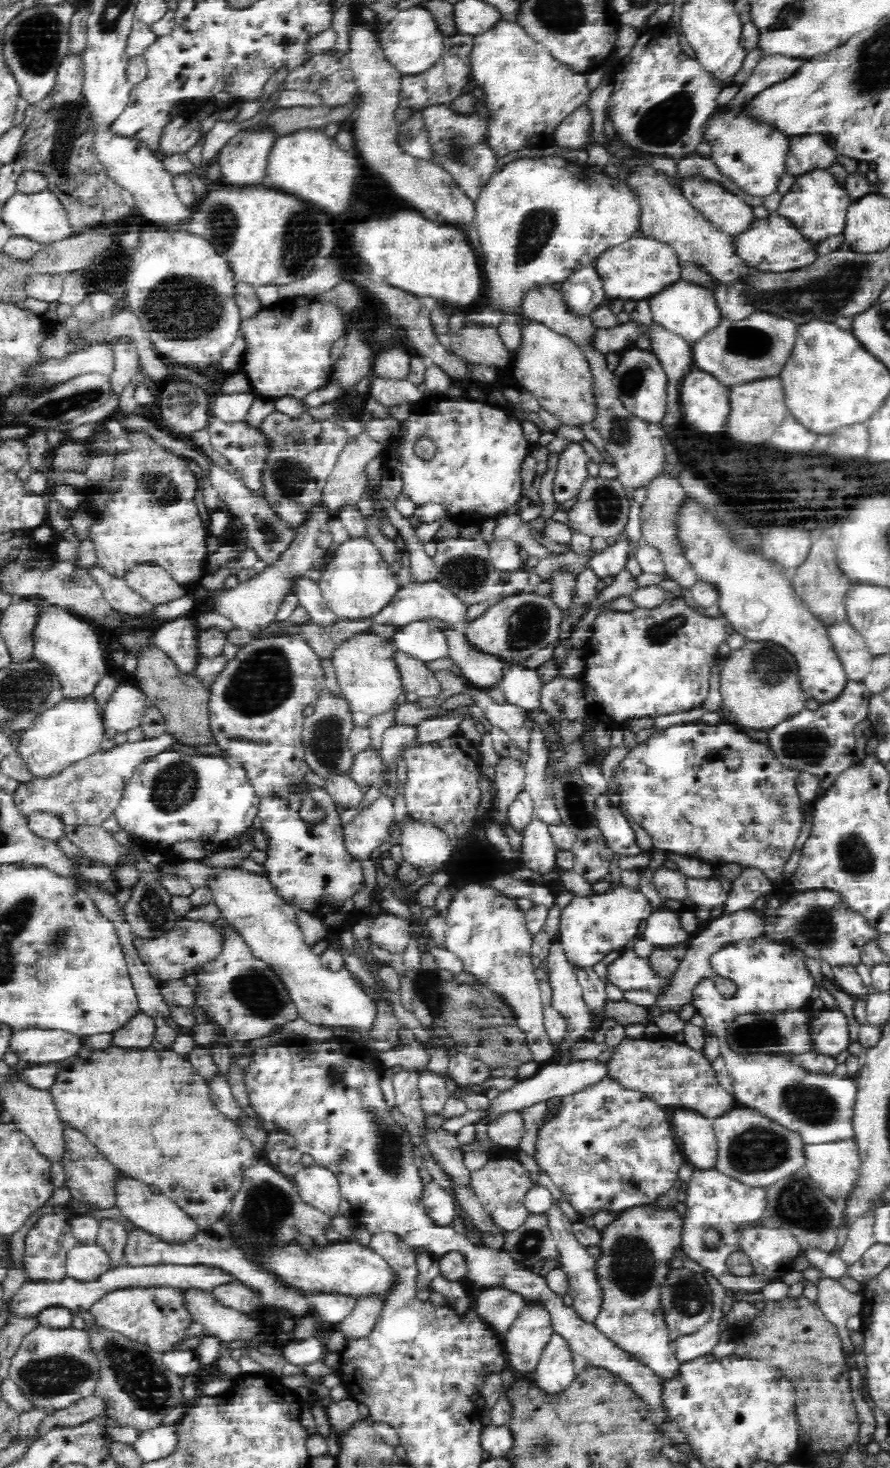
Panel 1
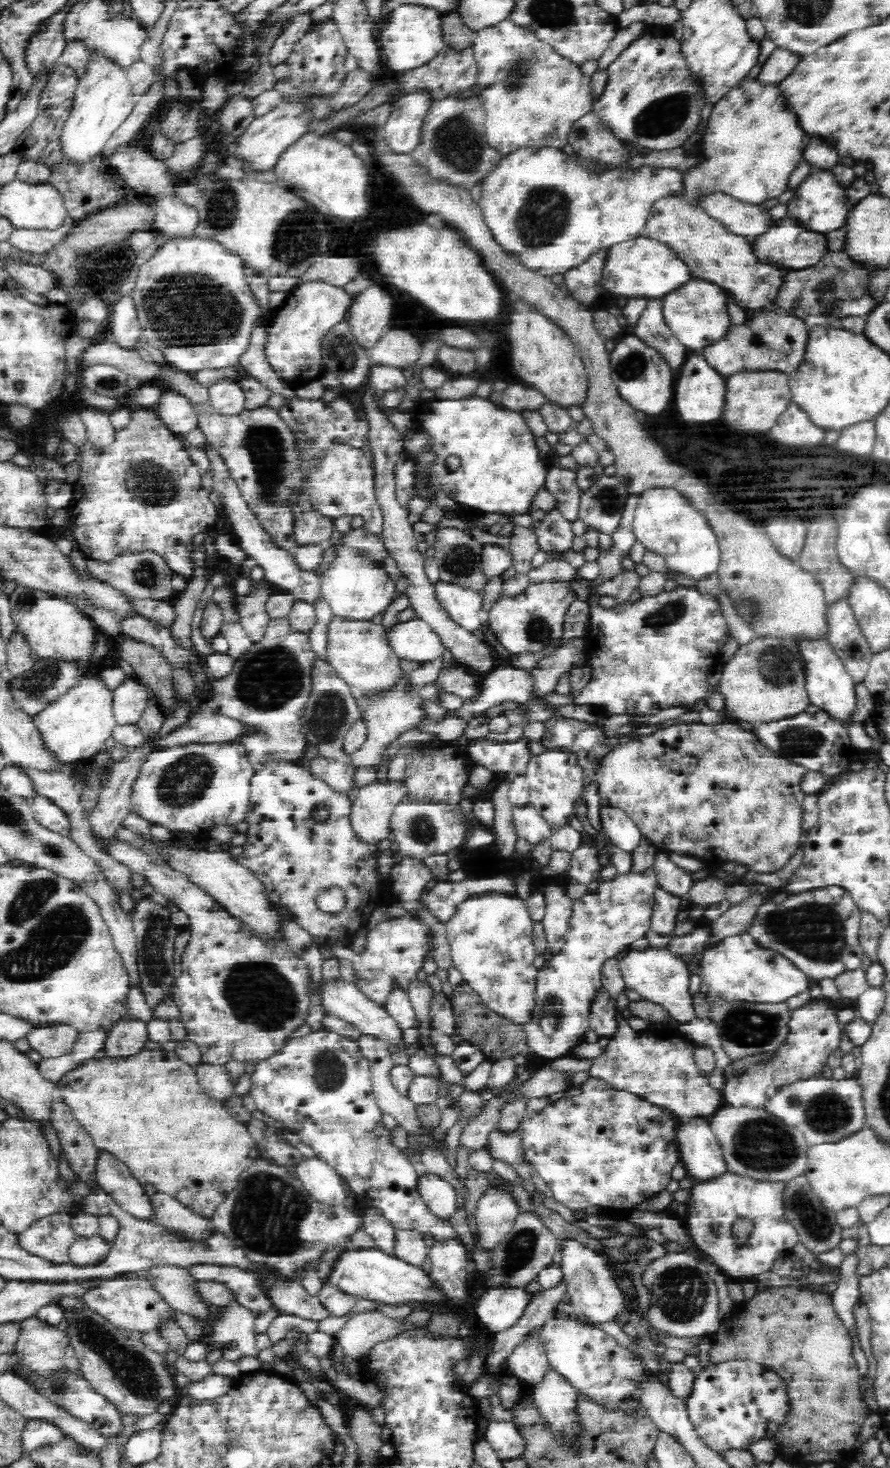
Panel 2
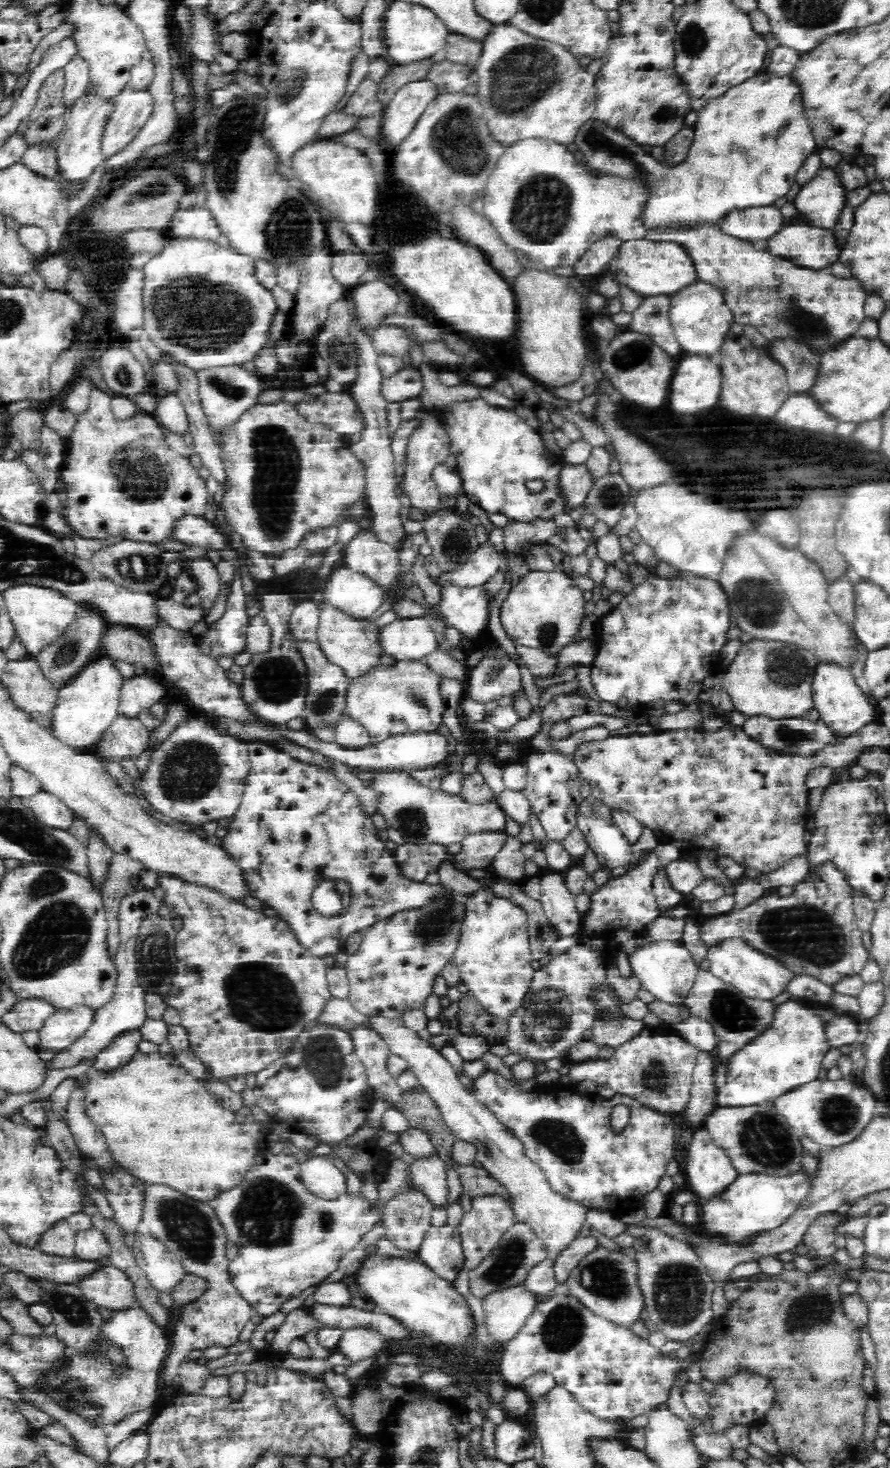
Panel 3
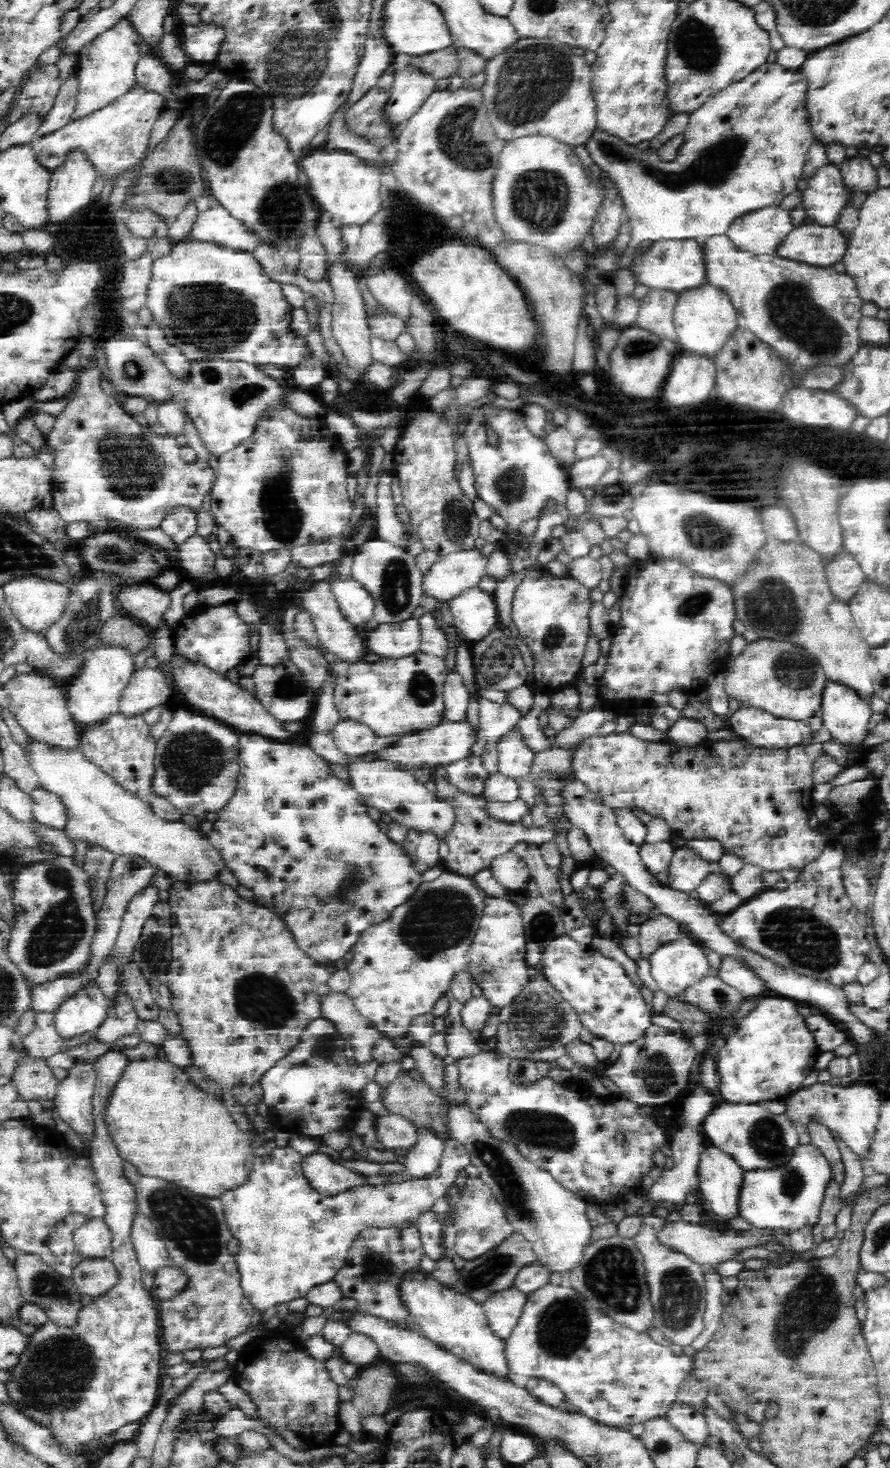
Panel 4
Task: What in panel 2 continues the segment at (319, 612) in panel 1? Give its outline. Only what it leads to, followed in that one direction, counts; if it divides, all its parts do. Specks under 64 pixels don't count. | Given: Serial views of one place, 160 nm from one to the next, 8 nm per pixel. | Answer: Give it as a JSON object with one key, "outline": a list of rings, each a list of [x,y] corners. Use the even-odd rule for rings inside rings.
{"outline":[[[208,440],[203,442],[201,449],[208,459],[209,478],[206,479],[207,485],[216,491],[218,498],[220,498],[222,510],[226,513],[228,521],[232,523],[232,536],[236,539],[236,544],[246,554],[247,558],[256,560],[258,566],[264,570],[264,580],[271,586],[291,594],[295,599],[313,604],[315,598],[321,594],[322,577],[316,571],[300,570],[293,560],[292,552],[274,547],[272,540],[268,534],[264,533],[262,525],[250,512],[247,503],[241,497],[240,489],[236,481],[230,477],[230,471],[228,471],[220,452],[216,451],[214,444]]]}

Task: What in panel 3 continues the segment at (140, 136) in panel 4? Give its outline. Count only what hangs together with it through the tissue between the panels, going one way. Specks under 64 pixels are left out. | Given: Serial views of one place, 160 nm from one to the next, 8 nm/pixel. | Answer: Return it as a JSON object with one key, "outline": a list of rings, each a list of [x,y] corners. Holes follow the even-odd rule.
{"outline":[[[126,88],[121,94],[112,99],[111,111],[107,114],[103,122],[102,134],[100,137],[100,152],[104,160],[109,160],[112,156],[128,148],[129,144],[137,138],[138,132],[154,112],[154,98],[148,89],[138,91]],[[58,136],[48,141],[31,144],[23,154],[21,162],[40,176],[53,179],[57,175]]]}

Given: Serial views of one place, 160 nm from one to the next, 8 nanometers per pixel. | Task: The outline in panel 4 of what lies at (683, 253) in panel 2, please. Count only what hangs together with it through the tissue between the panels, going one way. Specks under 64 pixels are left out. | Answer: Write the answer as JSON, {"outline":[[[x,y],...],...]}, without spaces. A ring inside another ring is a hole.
{"outline":[[[725,234],[710,237],[702,247],[707,282],[730,297],[738,312],[738,327],[755,334],[786,362],[790,388],[802,386],[802,376],[820,364],[844,367],[856,356],[862,346],[858,325],[864,302],[848,273],[799,263],[777,254],[750,255],[736,250]]]}

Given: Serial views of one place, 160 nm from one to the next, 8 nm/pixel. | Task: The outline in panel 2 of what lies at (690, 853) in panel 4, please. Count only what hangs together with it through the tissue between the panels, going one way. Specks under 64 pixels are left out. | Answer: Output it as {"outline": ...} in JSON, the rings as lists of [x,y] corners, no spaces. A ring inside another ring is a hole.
{"outline":[[[659,851],[653,865],[658,886],[674,896],[686,899],[695,882],[692,873],[674,863],[668,852]]]}

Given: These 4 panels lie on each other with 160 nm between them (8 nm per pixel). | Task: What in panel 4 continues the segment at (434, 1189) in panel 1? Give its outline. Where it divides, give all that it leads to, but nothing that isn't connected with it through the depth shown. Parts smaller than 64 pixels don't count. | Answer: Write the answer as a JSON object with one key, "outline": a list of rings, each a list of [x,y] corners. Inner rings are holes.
{"outline":[[[416,1128],[416,1141],[406,1150],[404,1173],[409,1178],[429,1177],[439,1167],[444,1148],[445,1140],[432,1128]]]}

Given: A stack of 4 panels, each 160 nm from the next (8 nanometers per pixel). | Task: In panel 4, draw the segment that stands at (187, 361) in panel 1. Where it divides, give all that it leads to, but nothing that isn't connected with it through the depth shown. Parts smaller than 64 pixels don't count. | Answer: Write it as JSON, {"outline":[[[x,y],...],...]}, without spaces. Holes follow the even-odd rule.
{"outline":[[[188,240],[173,243],[166,256],[154,260],[152,280],[147,290],[147,308],[160,322],[164,337],[190,359],[224,359],[244,361],[253,365],[272,364],[282,370],[298,368],[312,356],[308,338],[292,330],[292,304],[288,302],[280,282],[266,276],[252,252],[222,248],[216,244]]]}

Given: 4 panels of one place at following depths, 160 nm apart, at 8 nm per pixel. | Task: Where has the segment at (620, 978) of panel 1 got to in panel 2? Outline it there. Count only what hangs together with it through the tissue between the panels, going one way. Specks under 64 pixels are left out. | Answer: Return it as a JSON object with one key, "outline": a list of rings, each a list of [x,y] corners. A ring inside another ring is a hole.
{"outline":[[[650,946],[645,950],[628,949],[626,956],[618,961],[618,968],[626,989],[638,992],[643,1000],[666,1008],[679,1024],[689,1023],[696,1018],[689,986],[690,962],[684,961],[672,949],[666,946]]]}

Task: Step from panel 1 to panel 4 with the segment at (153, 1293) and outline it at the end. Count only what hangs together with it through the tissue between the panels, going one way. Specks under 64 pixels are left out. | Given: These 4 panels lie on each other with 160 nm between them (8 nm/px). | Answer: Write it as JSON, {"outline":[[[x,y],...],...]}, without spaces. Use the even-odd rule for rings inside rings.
{"outline":[[[82,1257],[80,1264],[73,1269],[70,1277],[80,1295],[98,1296],[116,1282],[118,1271],[112,1265],[111,1259]]]}

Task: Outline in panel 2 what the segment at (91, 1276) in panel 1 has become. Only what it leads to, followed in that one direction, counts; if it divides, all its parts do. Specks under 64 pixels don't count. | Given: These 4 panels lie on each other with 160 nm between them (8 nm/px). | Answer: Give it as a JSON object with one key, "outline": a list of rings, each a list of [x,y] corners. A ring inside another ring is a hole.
{"outline":[[[100,1233],[89,1237],[77,1237],[69,1248],[69,1260],[81,1268],[95,1266],[108,1256],[110,1249],[111,1244]]]}

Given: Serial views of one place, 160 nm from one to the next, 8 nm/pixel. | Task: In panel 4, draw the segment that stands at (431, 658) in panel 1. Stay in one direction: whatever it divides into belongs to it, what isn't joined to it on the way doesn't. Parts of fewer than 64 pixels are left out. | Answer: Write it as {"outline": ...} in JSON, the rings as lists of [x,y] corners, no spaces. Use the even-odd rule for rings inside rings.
{"outline":[[[410,618],[394,624],[379,624],[365,637],[366,652],[382,658],[403,658],[420,651],[417,620]]]}

